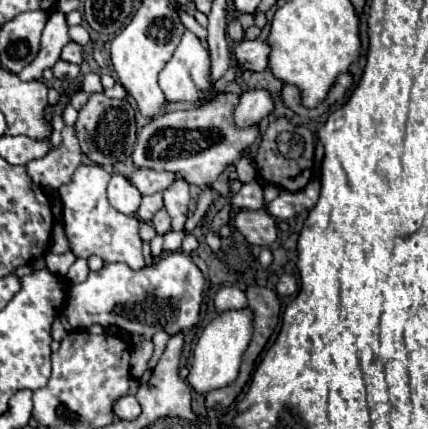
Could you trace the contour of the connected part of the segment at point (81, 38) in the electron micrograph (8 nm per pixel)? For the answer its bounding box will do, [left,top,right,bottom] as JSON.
[70,25,90,45]

